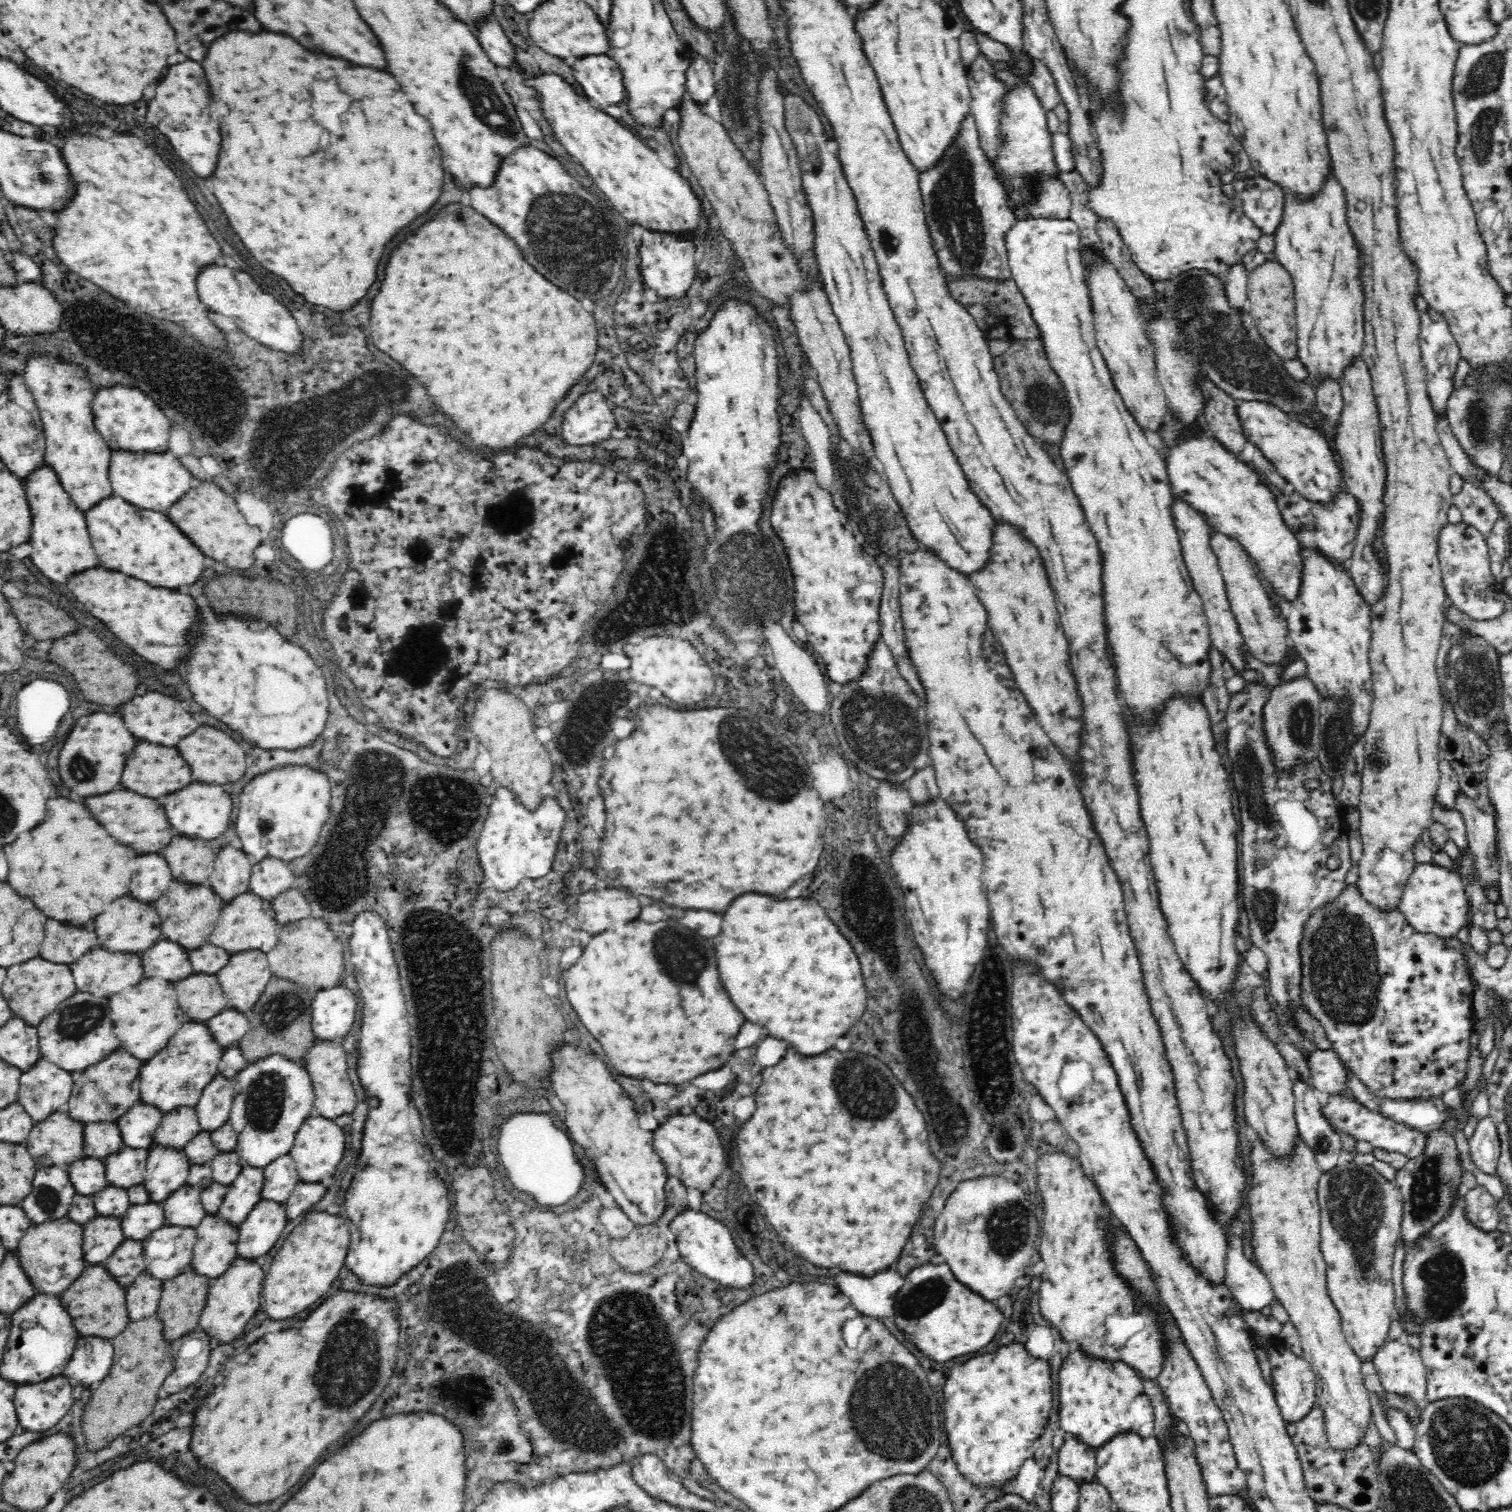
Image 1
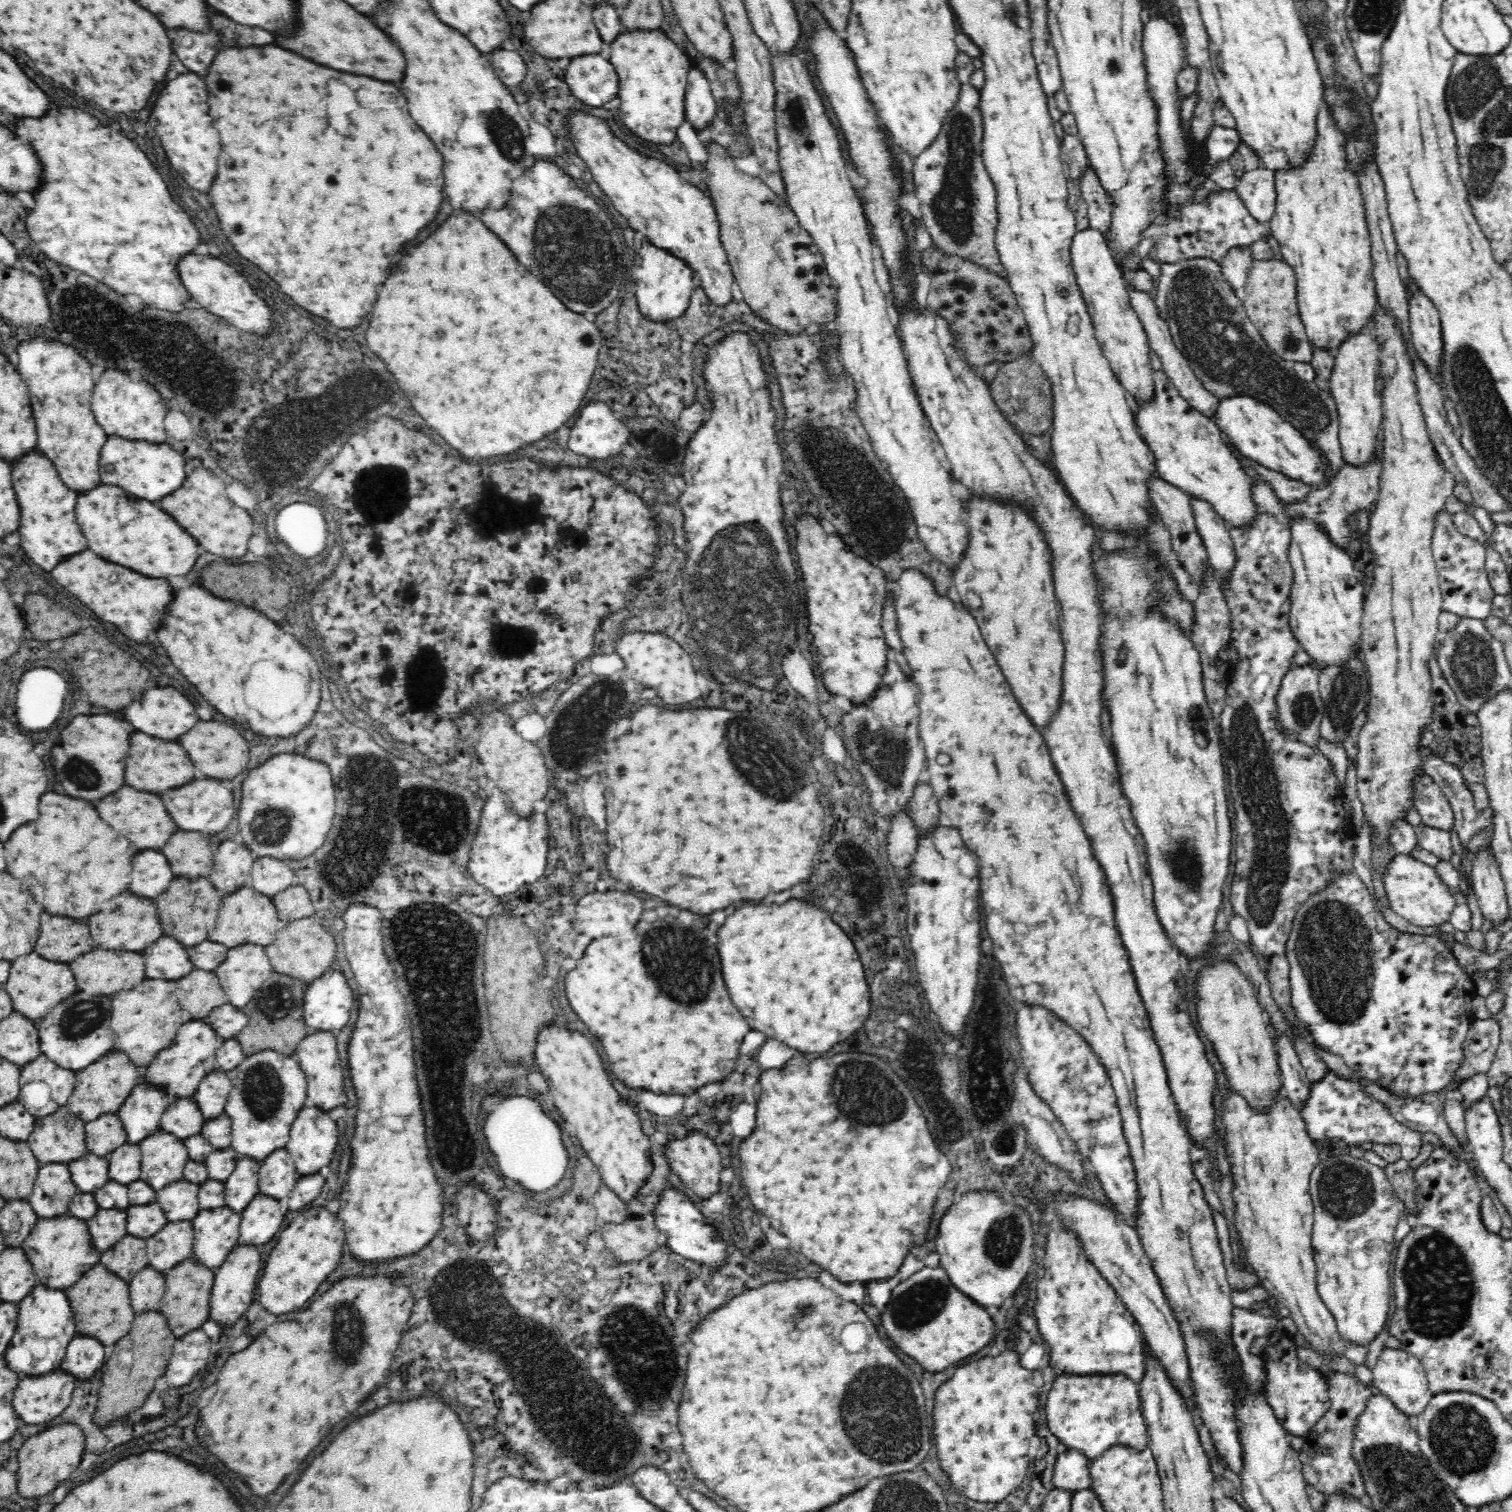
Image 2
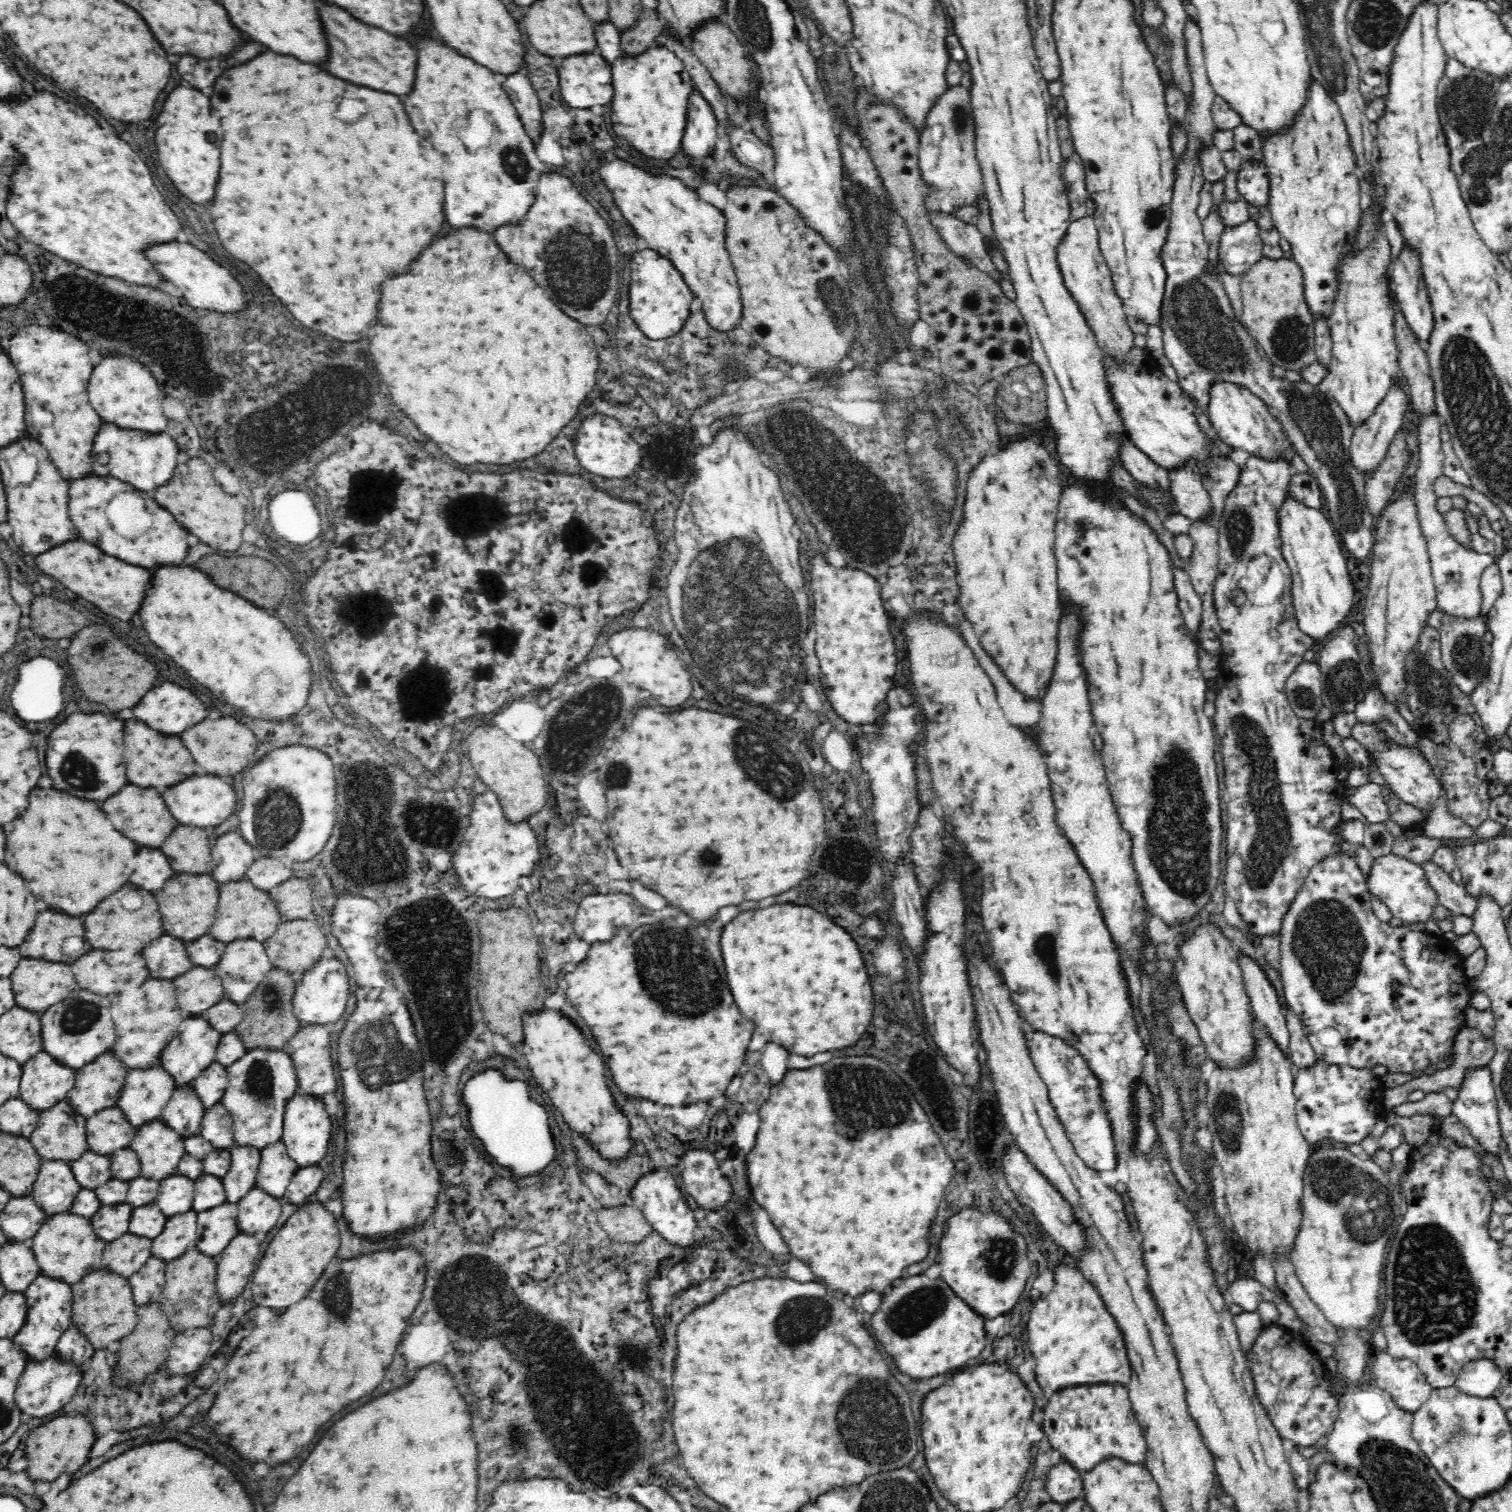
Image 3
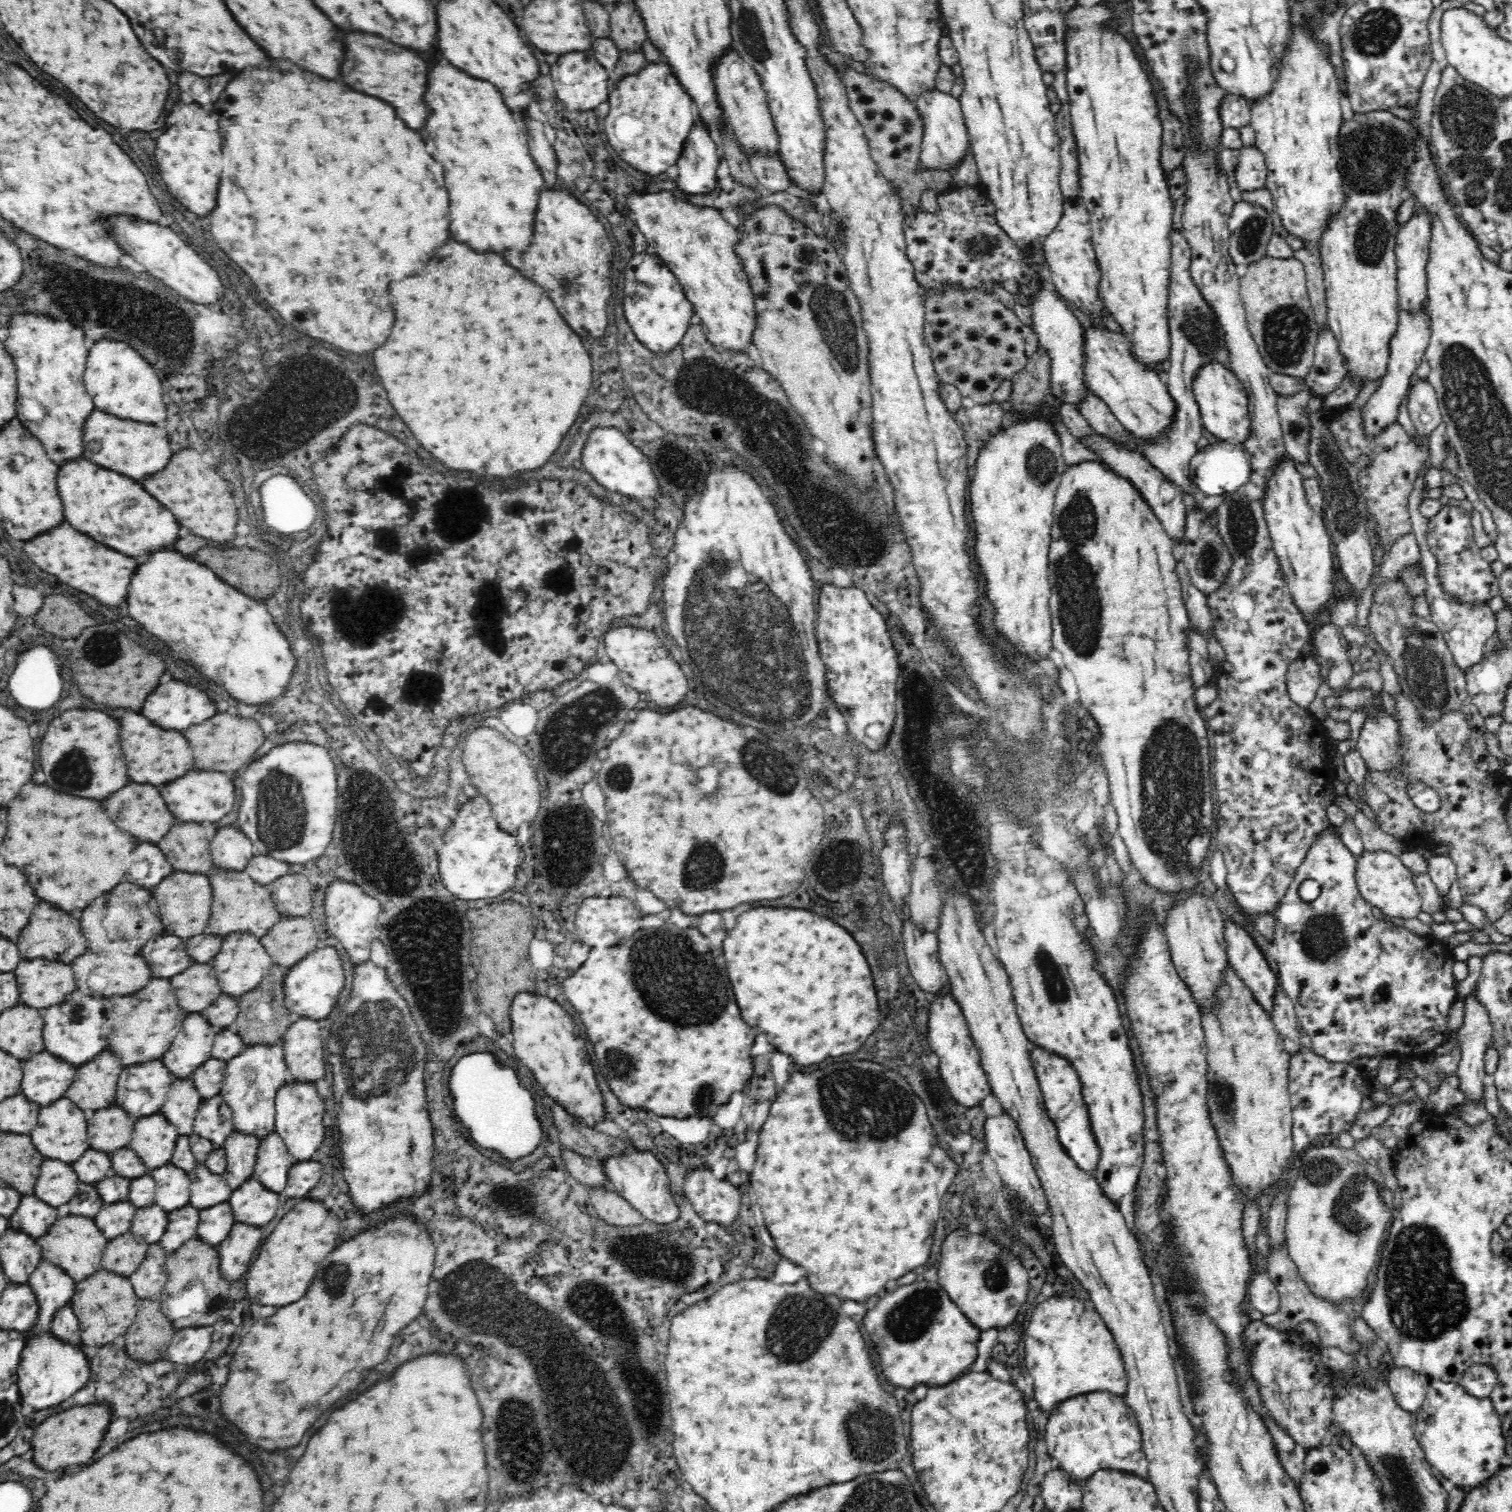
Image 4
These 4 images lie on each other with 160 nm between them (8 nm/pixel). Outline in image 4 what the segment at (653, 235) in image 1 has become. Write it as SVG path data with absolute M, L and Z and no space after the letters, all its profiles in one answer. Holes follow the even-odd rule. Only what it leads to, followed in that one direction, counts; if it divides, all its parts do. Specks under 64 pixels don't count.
M644 252L630 258L624 280L624 313L638 340L652 352L674 348L688 332L694 314L693 305L676 275L658 255Z

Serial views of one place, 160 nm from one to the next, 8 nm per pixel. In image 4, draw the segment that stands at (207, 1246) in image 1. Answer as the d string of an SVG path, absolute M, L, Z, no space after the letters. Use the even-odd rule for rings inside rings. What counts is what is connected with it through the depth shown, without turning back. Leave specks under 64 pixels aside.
M228 1202L199 1209L198 1238L210 1247L216 1247L226 1240L234 1226L232 1206Z

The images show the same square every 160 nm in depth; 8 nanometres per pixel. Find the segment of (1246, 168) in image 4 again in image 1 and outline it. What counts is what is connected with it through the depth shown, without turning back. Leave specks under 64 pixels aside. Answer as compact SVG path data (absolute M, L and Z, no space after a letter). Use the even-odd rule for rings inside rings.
M1256 173L1246 178L1246 188L1236 193L1245 215L1251 219L1261 234L1274 236L1284 216L1285 192L1277 184Z

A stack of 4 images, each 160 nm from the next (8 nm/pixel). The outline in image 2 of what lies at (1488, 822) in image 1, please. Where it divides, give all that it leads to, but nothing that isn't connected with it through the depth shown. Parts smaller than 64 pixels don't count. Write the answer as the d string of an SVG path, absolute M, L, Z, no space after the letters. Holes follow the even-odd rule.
M1490 846L1480 848L1472 856L1471 877L1484 920L1492 921L1494 927L1498 927L1508 919L1508 907L1505 884Z

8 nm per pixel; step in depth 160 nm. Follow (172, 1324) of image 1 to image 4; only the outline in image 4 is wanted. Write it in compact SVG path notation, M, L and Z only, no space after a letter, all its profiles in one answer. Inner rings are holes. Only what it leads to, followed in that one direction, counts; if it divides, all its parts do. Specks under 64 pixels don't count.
M196 1238L188 1240L180 1247L180 1250L168 1256L165 1267L168 1283L160 1296L160 1302L162 1302L165 1318L173 1324L176 1331L184 1328L213 1326L224 1316L224 1310L228 1310L230 1284L222 1280L218 1262L216 1247L202 1244L202 1241Z

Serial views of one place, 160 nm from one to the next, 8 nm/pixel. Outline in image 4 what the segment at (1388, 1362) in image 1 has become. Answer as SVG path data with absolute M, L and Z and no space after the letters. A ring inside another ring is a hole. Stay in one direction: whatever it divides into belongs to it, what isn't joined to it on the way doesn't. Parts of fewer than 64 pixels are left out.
M1408 1367L1391 1368L1384 1377L1400 1408L1413 1413L1426 1401L1431 1379Z

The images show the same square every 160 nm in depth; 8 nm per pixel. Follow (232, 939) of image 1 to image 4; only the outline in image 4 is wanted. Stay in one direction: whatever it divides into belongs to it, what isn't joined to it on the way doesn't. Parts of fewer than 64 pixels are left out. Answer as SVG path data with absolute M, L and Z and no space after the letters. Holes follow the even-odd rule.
M245 871L218 872L210 880L214 880L214 886L212 886L214 906L212 906L210 926L208 926L212 934L228 936L232 932L252 932L260 939L284 917L278 912L269 889L256 884Z

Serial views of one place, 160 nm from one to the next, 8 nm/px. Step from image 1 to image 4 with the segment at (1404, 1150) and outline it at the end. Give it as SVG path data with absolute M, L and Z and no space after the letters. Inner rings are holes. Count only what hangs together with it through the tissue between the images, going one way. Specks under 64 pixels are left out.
M1302 1048L1302 1053L1292 1056L1288 1076L1293 1116L1293 1148L1296 1154L1309 1148L1308 1144L1322 1134L1330 1134L1336 1139L1344 1132L1351 1132L1352 1126L1358 1122L1362 1102L1366 1098L1378 1097L1372 1093L1374 1084L1370 1074L1348 1063L1330 1063L1322 1056L1314 1055L1308 1048Z

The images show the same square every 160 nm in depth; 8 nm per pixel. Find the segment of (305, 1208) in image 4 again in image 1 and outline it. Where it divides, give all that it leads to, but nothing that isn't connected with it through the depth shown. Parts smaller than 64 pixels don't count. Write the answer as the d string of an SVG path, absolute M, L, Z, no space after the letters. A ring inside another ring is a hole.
M326 1212L308 1214L288 1236L290 1240L284 1244L278 1254L266 1284L264 1284L264 1312L272 1320L286 1320L302 1310L316 1304L334 1284L338 1272L342 1270L344 1254L350 1248L350 1230L344 1218L330 1216Z

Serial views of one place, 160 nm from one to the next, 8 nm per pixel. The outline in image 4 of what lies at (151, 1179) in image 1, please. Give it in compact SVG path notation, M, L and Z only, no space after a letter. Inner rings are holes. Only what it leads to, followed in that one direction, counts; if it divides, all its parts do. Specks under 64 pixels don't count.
M156 1114L136 1122L130 1148L138 1152L144 1166L152 1172L170 1164L178 1136L175 1126L163 1114Z

